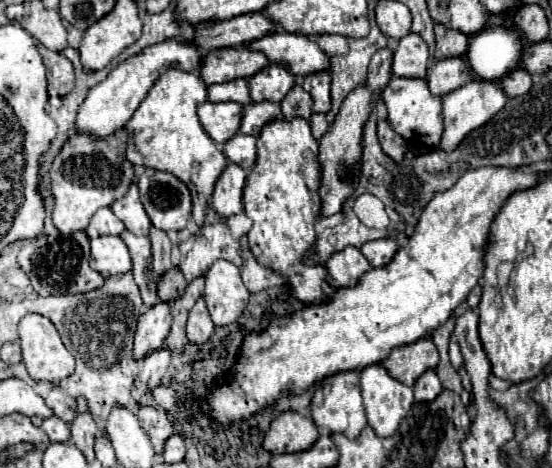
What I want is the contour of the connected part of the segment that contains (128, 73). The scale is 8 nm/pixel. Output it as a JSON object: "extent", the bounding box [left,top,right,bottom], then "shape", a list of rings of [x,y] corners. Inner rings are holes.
{"extent":[75,38,199,140],"shape":[[[171,38],[171,40],[145,48],[141,54],[135,54],[129,60],[121,62],[117,68],[113,68],[99,86],[89,90],[85,102],[81,104],[81,108],[77,112],[77,120],[75,120],[77,132],[87,134],[93,140],[103,140],[103,138],[115,134],[117,130],[125,128],[125,124],[131,120],[133,112],[139,108],[141,100],[147,96],[149,88],[155,84],[155,80],[167,68],[195,72],[197,66],[199,66],[199,48],[193,44]]]}

